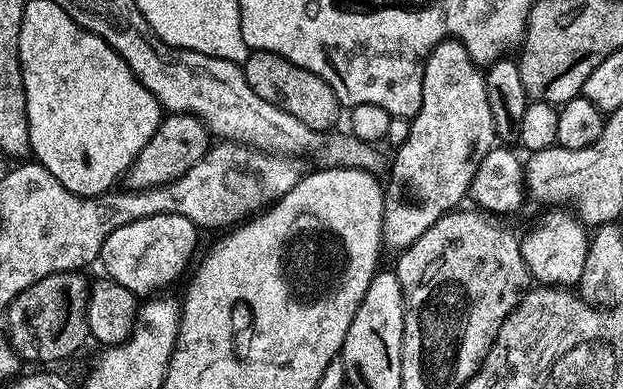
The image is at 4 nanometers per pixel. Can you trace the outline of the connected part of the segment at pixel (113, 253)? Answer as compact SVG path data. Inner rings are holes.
M150 215L126 227L112 229L100 249L99 264L104 264L103 271L109 278L117 281L137 295L152 295L163 285L168 285L188 265L192 252L196 249L198 226L182 215Z

